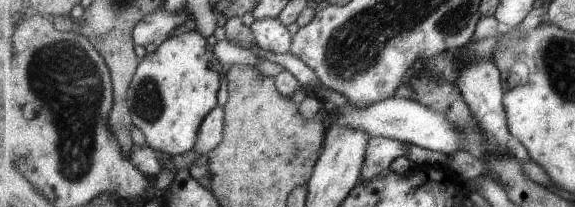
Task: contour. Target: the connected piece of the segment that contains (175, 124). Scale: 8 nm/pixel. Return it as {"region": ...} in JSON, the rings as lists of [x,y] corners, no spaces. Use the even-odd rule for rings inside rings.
{"region":[[[187,31],[162,40],[156,51],[146,53],[141,58],[128,90],[128,103],[133,125],[144,134],[147,144],[159,153],[169,153],[174,157],[191,151],[195,146],[201,123],[217,108],[221,78],[225,72],[212,60],[212,42],[212,39],[203,36],[201,32]]]}

